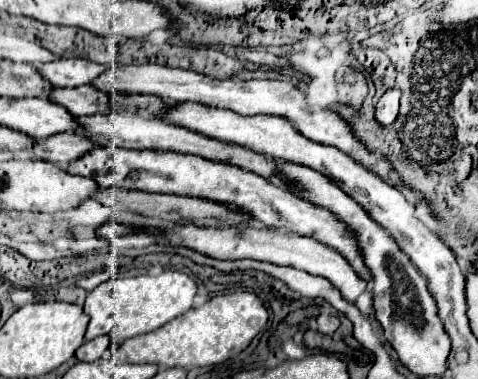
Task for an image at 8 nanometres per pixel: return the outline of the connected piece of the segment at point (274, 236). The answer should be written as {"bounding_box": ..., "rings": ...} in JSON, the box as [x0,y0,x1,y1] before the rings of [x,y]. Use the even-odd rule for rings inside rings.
{"bounding_box":[96,220,368,302],"rings":[[[108,220],[100,228],[96,228],[96,234],[104,238],[106,242],[114,242],[122,236],[128,234],[150,234],[150,236],[162,236],[170,246],[186,246],[192,248],[200,254],[206,254],[210,258],[218,260],[240,260],[240,258],[254,258],[254,260],[268,260],[270,264],[280,264],[280,266],[294,266],[302,268],[310,274],[322,276],[334,284],[334,288],[340,290],[340,294],[356,302],[356,298],[366,290],[368,282],[362,280],[356,270],[350,266],[350,262],[336,252],[334,248],[318,242],[316,238],[310,236],[298,236],[298,234],[284,234],[276,228],[252,228],[252,226],[230,226],[230,228],[210,228],[210,226],[194,226],[194,224],[170,224],[170,226],[154,226],[154,228],[138,228],[138,226],[126,226],[118,220]]]}

